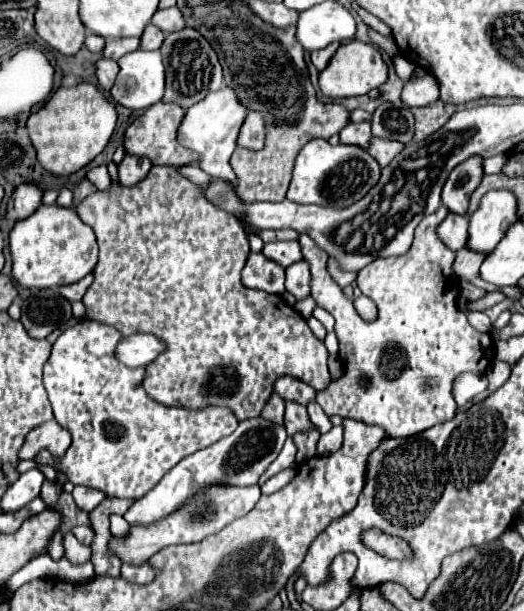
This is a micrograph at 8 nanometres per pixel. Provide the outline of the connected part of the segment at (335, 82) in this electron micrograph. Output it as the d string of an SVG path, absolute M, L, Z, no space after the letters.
M352 41L340 45L336 55L332 57L332 63L328 63L328 69L320 71L320 89L326 97L332 99L366 95L368 91L378 89L386 81L388 81L388 65L384 63L380 51L372 43L364 41Z

